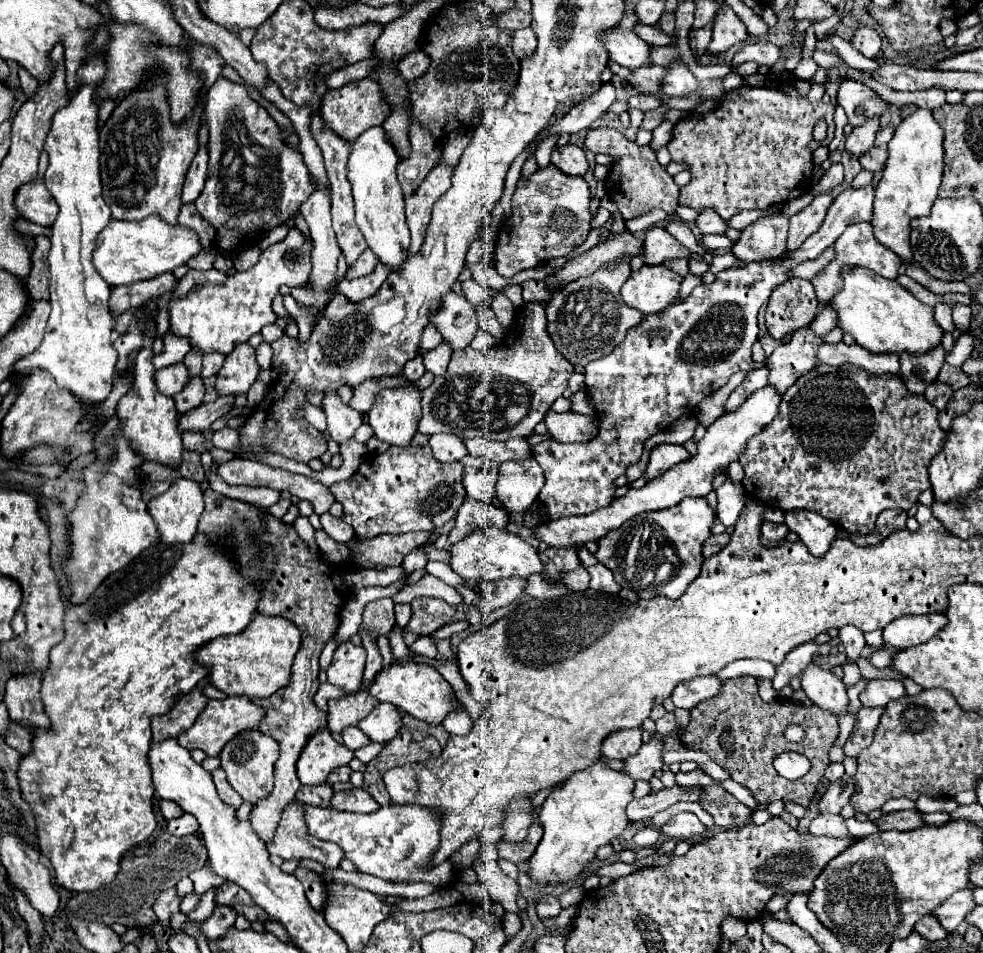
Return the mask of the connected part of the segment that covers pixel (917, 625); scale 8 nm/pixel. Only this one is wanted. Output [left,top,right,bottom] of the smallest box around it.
[882,614,946,650]

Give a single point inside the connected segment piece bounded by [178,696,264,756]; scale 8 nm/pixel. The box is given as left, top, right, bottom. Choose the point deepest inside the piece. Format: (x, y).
(221, 720)

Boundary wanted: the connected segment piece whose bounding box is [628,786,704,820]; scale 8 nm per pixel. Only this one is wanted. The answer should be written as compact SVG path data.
M700 786L664 788L656 794L648 794L640 800L632 800L628 804L628 818L630 820L648 820L676 802L700 802L702 792L704 792L704 788L700 788Z

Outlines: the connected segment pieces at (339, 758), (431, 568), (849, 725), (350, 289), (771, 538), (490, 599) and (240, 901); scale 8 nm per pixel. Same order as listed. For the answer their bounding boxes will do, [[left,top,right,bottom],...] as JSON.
[[298,730,352,786],[426,562,464,586],[835,712,857,747],[338,264,388,302],[760,522,788,548],[476,576,524,612],[216,882,272,922]]

